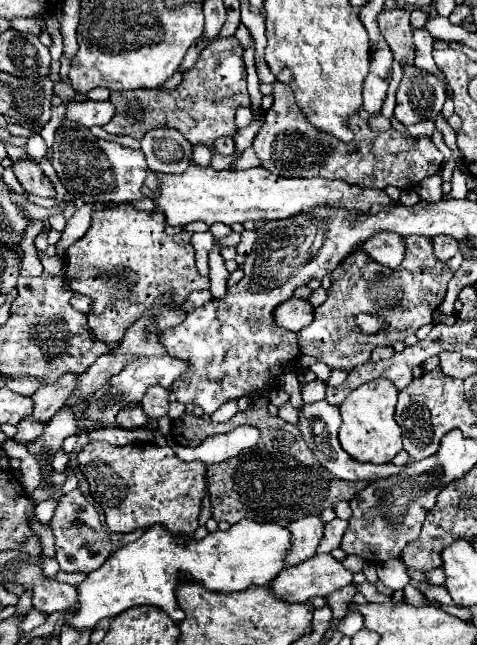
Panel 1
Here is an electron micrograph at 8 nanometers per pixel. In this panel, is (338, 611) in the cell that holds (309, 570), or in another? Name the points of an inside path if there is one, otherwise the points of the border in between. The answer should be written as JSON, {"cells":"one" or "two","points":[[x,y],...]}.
{"cells":"two","points":[[326,597],[328,595],[331,595],[334,591],[342,589],[342,587],[347,587],[348,585],[353,584]]}

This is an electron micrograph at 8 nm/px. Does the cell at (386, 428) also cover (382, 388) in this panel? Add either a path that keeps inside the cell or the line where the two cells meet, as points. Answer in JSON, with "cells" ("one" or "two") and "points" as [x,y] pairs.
{"cells":"one","points":[[376,422]]}

